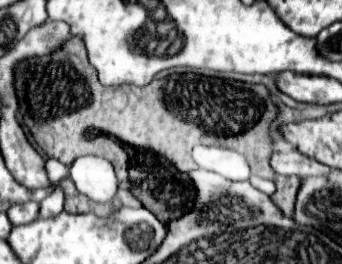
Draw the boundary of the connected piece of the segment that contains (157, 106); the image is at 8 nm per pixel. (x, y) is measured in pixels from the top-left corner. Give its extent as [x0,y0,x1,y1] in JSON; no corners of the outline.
[16,38,302,216]

